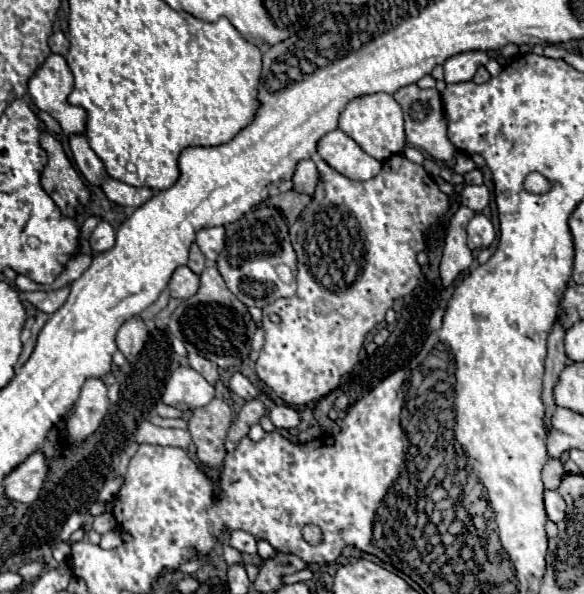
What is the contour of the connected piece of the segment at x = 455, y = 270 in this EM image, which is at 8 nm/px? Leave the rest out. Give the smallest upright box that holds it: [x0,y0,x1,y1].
[441,206,473,286]

